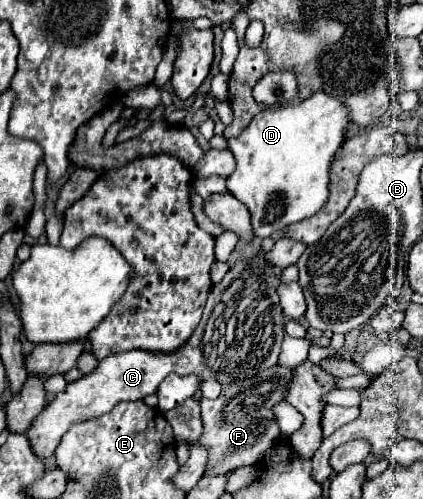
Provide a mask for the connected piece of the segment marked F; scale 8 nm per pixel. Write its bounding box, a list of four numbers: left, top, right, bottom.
[199,364,293,476]

